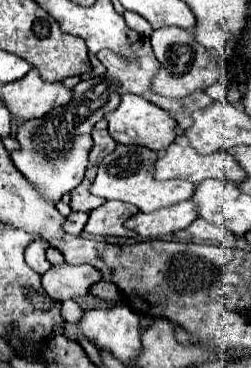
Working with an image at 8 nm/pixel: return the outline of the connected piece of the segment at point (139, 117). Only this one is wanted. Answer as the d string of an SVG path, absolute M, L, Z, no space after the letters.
M124 95L118 109L106 115L106 121L108 121L108 131L116 143L144 145L156 153L164 151L176 137L174 119L164 109L152 105L150 101L146 101L144 97L138 97L138 95Z

